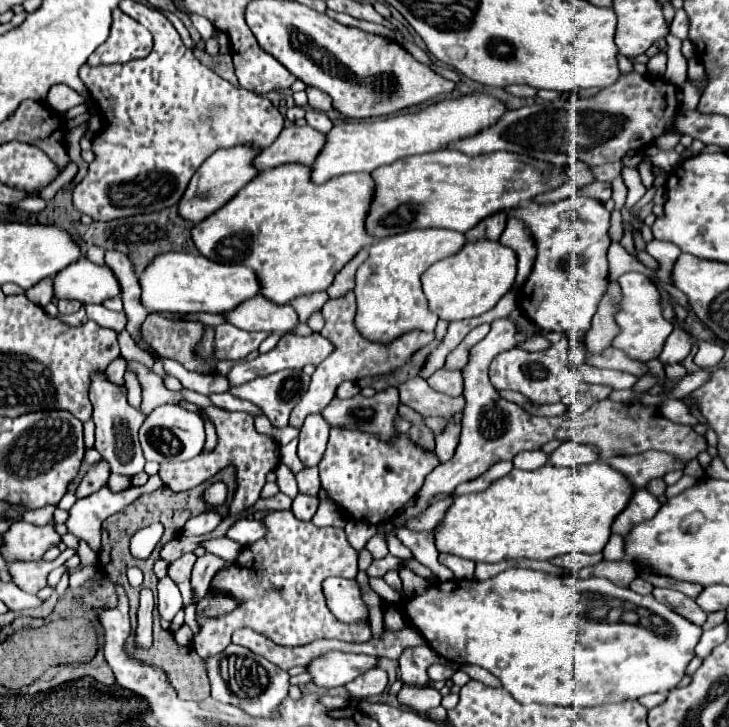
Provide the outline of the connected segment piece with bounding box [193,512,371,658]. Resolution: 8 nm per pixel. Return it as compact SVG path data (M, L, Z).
M267 512L261 518L265 536L255 544L243 546L237 558L221 568L211 588L239 600L233 612L205 616L197 612L199 632L193 636L193 648L201 658L223 652L237 628L253 628L281 646L301 646L301 636L323 636L341 642L369 642L369 628L347 628L339 624L323 600L321 582L327 576L351 578L357 574L357 552L349 546L339 528L317 528L313 522L301 522L293 512Z

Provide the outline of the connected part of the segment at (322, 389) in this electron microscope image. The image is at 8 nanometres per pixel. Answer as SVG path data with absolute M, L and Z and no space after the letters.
M351 290L341 298L327 300L327 304L323 306L321 314L325 318L325 326L323 326L321 334L335 346L335 350L313 372L307 394L303 396L303 400L291 412L291 426L301 426L307 414L321 412L331 402L331 398L335 396L335 390L341 382L345 382L345 380L357 382L363 376L381 376L381 374L395 372L395 370L403 368L407 364L407 360L419 348L427 346L435 338L435 332L409 332L407 336L401 336L399 340L395 340L395 344L385 344L385 346L383 344L371 344L371 342L363 340L353 326L355 308L357 308L355 306L355 294Z

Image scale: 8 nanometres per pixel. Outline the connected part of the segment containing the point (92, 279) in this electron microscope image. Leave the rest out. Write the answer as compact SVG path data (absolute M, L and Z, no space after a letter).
M79 258L53 276L55 300L79 300L83 304L101 304L105 298L119 296L119 284L111 268L97 266Z

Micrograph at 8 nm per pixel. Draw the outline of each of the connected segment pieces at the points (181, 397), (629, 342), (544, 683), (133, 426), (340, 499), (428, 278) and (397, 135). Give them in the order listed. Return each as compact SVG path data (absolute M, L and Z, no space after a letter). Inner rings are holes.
M129 360L127 362L127 370L133 372L135 376L139 376L137 380L139 380L141 390L143 390L143 402L141 402L139 410L143 412L143 416L147 416L155 406L161 406L161 404L191 402L191 404L197 404L197 406L211 406L211 402L207 400L207 396L203 396L199 392L193 392L193 390L187 390L187 388L181 388L179 392L169 390L163 384L163 378L157 376L151 368L147 368L141 362Z
M627 272L619 278L619 286L621 286L621 302L619 302L619 310L615 314L615 324L619 328L619 334L615 336L611 346L623 350L631 360L649 362L653 358L659 358L673 326L661 314L661 304L659 304L661 296L659 296L655 284L645 274Z
M509 568L483 582L433 582L425 592L411 596L399 606L407 624L417 628L439 656L459 666L475 664L489 670L521 704L599 706L637 700L653 692L671 692L685 676L687 664L695 656L693 648L703 634L699 626L675 614L653 596L641 596L605 578L581 580L529 568Z
M105 374L95 376L95 380L91 382L91 392L89 392L89 400L93 404L93 422L95 422L95 450L109 462L111 472L123 474L123 476L135 476L139 472L143 472L145 466L145 458L141 454L141 446L139 446L139 426L143 424L143 416L139 410L131 408L127 404L125 398L125 388L115 388L111 384L107 384Z
M333 426L327 450L319 462L319 478L327 498L339 510L355 520L379 526L391 522L395 514L417 496L427 474L439 464L441 460L435 450L415 444L409 434L399 434L385 442L371 432Z
M483 238L475 242L465 242L465 246L459 252L429 266L421 276L421 284L429 300L429 308L439 318L453 322L473 318L491 310L501 300L501 296L511 290L515 274L517 254L511 248L503 246L499 240Z
M487 94L461 96L429 106L417 114L393 116L375 122L341 122L325 134L325 146L311 166L311 182L323 184L329 178L349 172L373 172L379 166L393 164L399 158L441 150L447 142L471 136L491 124L505 112L505 106Z

